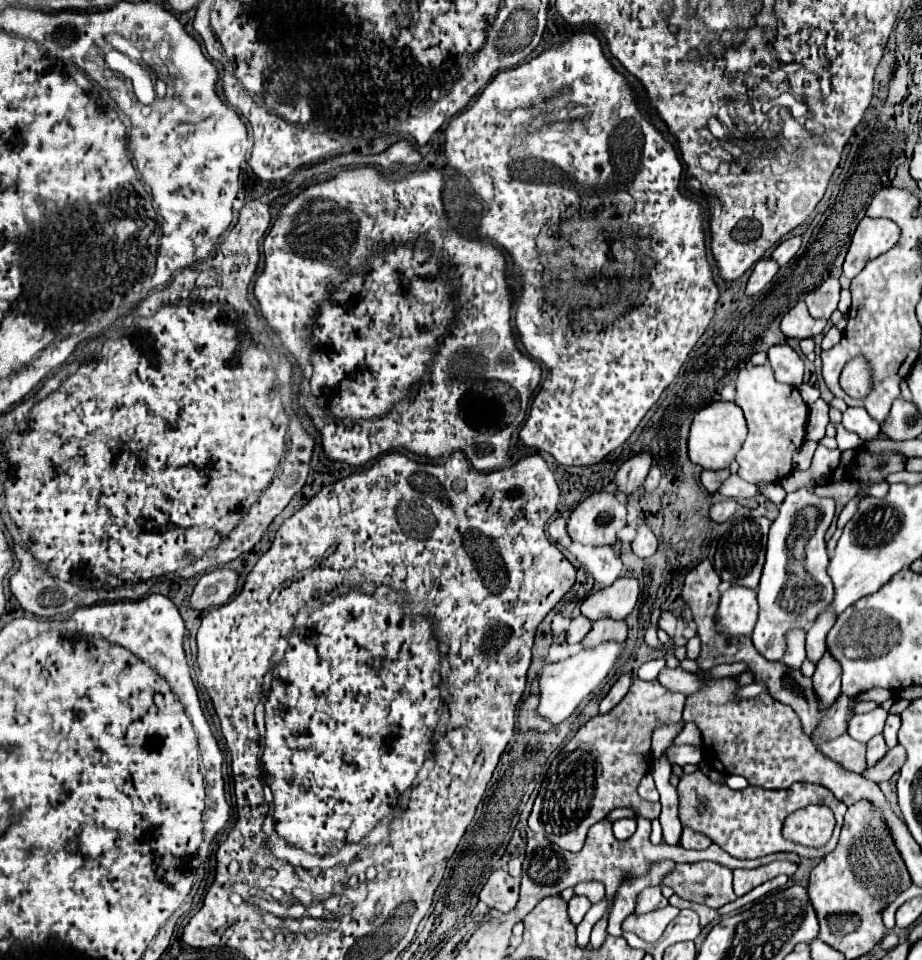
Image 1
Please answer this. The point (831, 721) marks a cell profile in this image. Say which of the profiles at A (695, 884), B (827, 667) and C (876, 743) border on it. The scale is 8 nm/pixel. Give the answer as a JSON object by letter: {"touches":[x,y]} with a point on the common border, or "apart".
{"A":"apart","B":{"touches":[833,701]},"C":"apart"}

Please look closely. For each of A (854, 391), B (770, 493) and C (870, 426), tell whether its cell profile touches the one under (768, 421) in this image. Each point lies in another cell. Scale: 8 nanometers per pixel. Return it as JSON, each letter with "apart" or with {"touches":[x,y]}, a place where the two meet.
{"A":"apart","B":{"touches":[768,482]},"C":"apart"}

